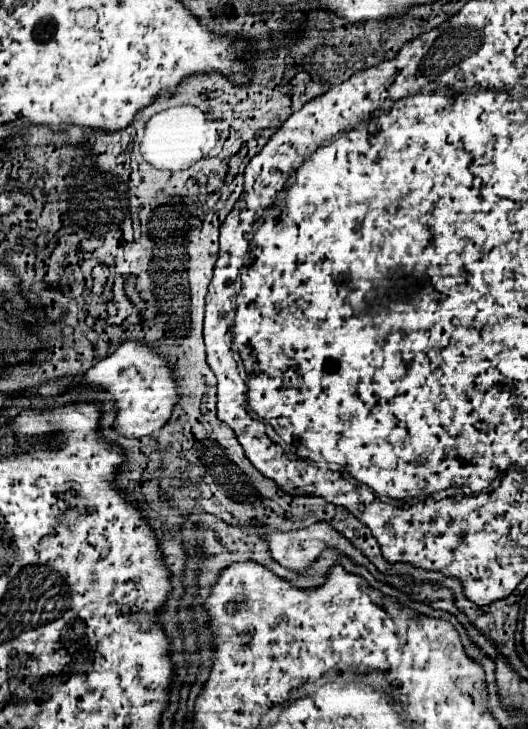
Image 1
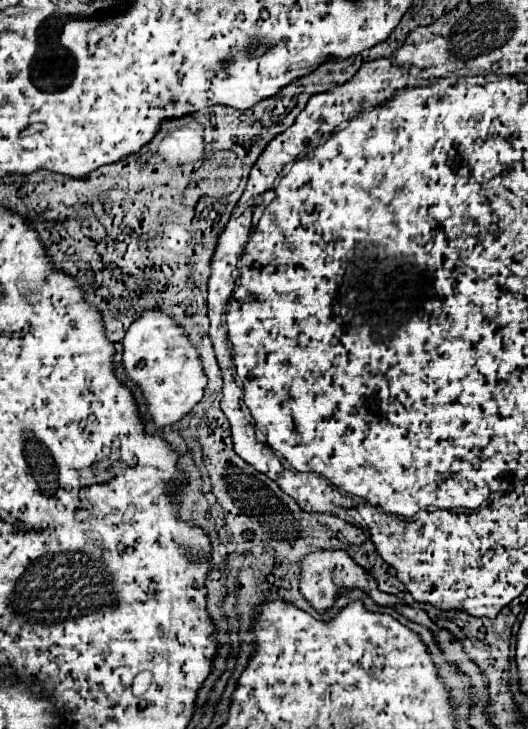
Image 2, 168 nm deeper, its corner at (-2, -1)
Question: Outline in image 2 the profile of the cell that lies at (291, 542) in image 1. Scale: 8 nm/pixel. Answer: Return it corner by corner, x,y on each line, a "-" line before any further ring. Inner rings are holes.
315,550
315,552
311,552
311,554
301,558
299,570
301,570
301,574
299,574
299,590
317,612
325,612
327,608
331,608
331,604
333,604
333,600
337,596
337,590
343,588
343,586
347,586
347,588
355,588
357,586
357,588
369,592
375,598
377,604
393,606
399,614
403,614
407,608
411,608
401,598
397,598
395,594
379,592
373,576
369,572
363,574
363,568
359,564
355,564
345,550

